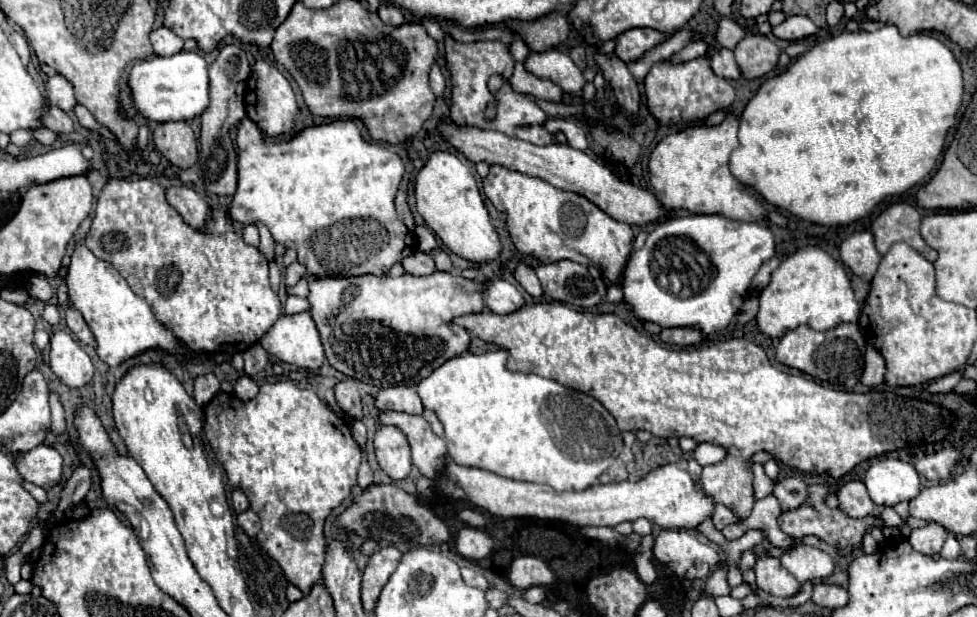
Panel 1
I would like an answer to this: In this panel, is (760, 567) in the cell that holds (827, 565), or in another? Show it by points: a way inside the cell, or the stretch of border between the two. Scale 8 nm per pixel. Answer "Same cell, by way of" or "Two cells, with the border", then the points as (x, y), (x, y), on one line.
Two cells, with the border (779, 559), (781, 564), (802, 585)

